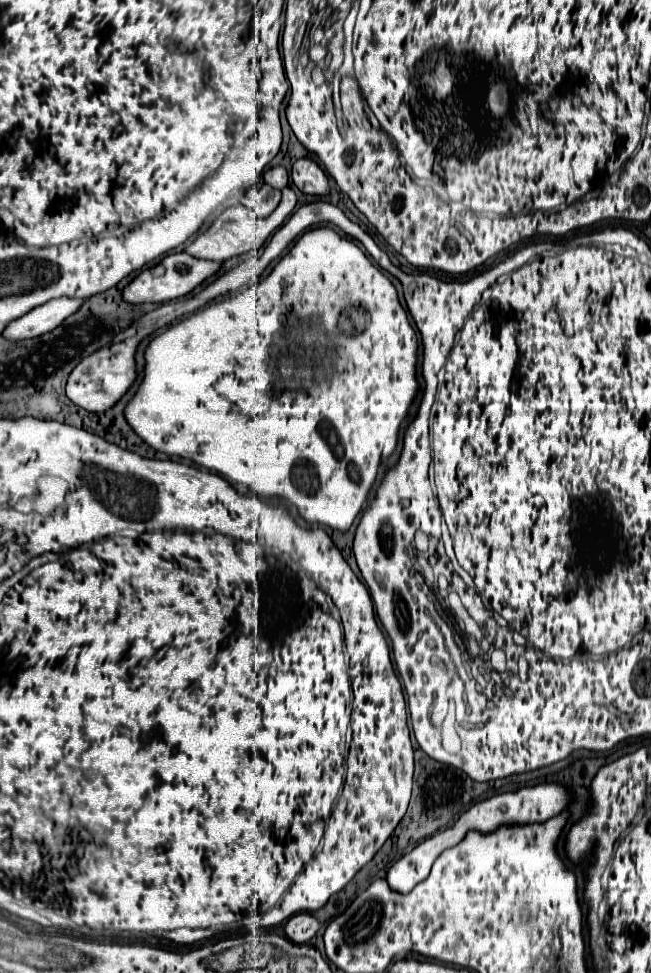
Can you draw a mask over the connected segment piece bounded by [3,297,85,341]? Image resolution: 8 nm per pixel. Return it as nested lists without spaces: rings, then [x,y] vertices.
[[[59,297],[51,299],[41,307],[35,307],[31,313],[23,315],[21,319],[15,319],[5,331],[3,337],[11,337],[15,341],[21,339],[33,339],[43,333],[53,331],[57,325],[61,325],[69,315],[79,311],[79,307],[85,303],[85,299],[75,297]]]

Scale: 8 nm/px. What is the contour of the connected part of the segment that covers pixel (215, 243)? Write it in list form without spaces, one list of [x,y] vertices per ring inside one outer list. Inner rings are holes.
[[[287,187],[287,189],[283,189],[283,197],[281,197],[279,207],[267,219],[253,217],[251,211],[245,205],[229,207],[185,251],[195,255],[197,259],[211,259],[211,261],[227,261],[231,257],[239,257],[239,255],[247,255],[251,251],[259,251],[265,245],[265,241],[287,221],[287,217],[293,213],[295,205],[297,205],[297,195],[295,195],[295,191],[291,187]]]

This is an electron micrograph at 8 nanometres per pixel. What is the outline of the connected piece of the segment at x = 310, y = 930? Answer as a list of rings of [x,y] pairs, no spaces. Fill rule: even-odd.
[[[297,913],[285,925],[285,935],[293,943],[307,943],[307,941],[311,941],[315,937],[317,931],[319,931],[317,919],[311,913]]]

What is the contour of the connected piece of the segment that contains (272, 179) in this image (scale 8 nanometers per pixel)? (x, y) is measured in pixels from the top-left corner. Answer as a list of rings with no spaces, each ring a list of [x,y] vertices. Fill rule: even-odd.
[[[271,167],[265,173],[265,183],[269,183],[275,189],[283,189],[289,185],[289,173],[285,167]]]

